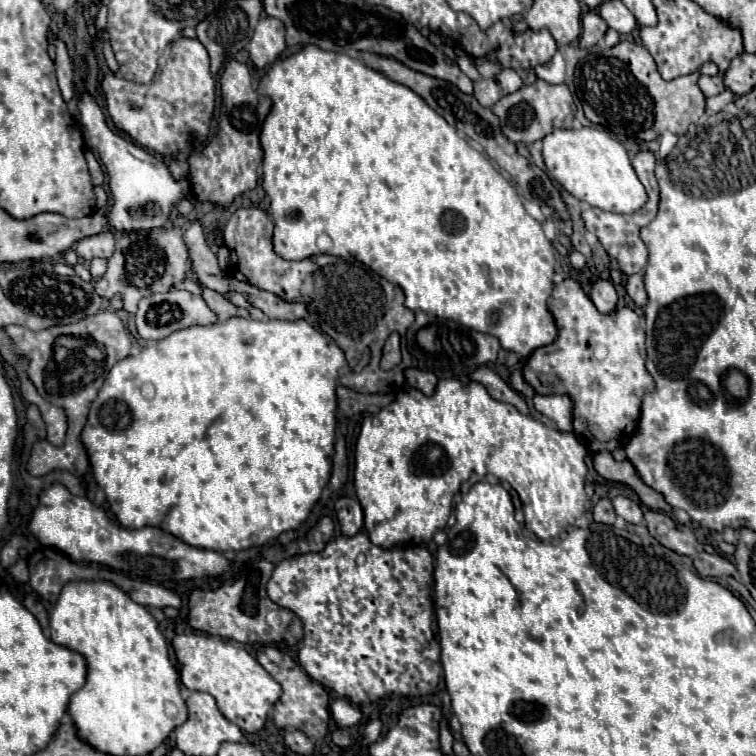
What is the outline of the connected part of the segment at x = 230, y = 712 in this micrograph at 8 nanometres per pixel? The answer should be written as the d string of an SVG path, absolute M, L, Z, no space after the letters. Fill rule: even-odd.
M203 632L175 636L173 648L181 664L181 682L189 690L211 694L217 700L221 714L243 732L259 732L263 728L269 710L281 696L281 686L245 648L237 642L233 644Z

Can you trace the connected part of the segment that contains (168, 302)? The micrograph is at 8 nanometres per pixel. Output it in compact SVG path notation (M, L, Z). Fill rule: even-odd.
M171 290L165 294L149 294L149 298L143 298L139 302L139 310L135 312L135 324L137 334L143 340L163 340L175 330L189 328L193 324L215 324L215 314L209 310L201 296L193 296L185 290Z

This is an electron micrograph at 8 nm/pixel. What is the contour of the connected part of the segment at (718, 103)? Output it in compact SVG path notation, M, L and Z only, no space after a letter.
M725 90L713 98L707 98L707 108L713 112L721 112L729 102L733 102L733 98L735 98L735 94L731 90Z

